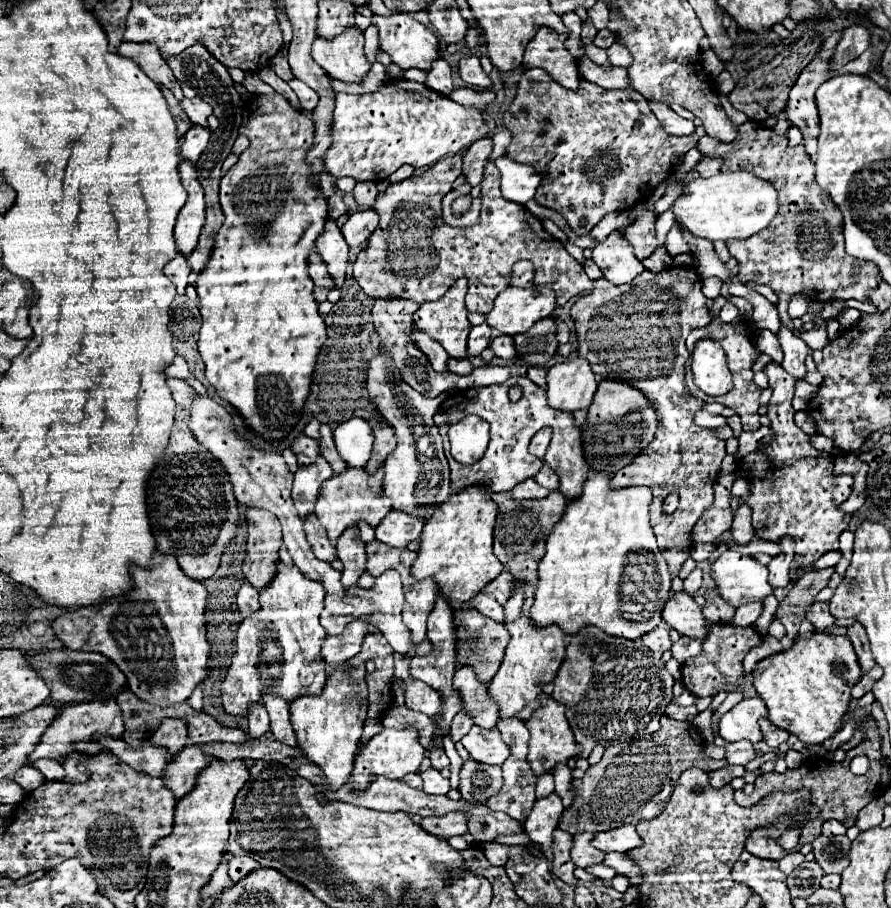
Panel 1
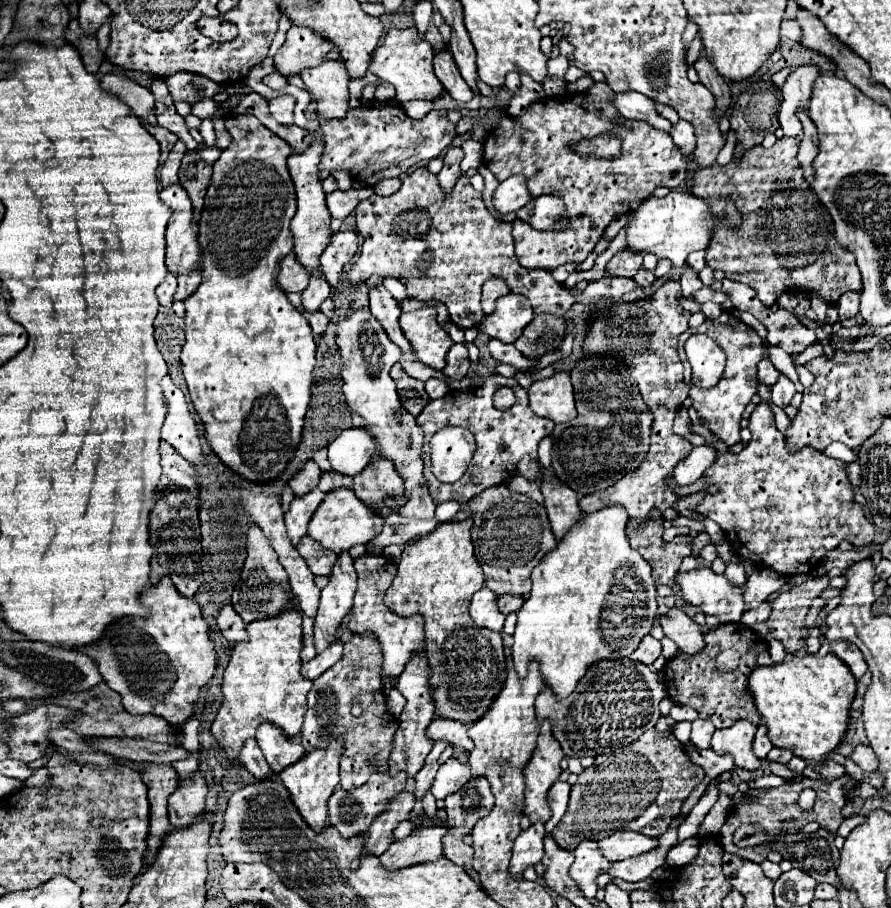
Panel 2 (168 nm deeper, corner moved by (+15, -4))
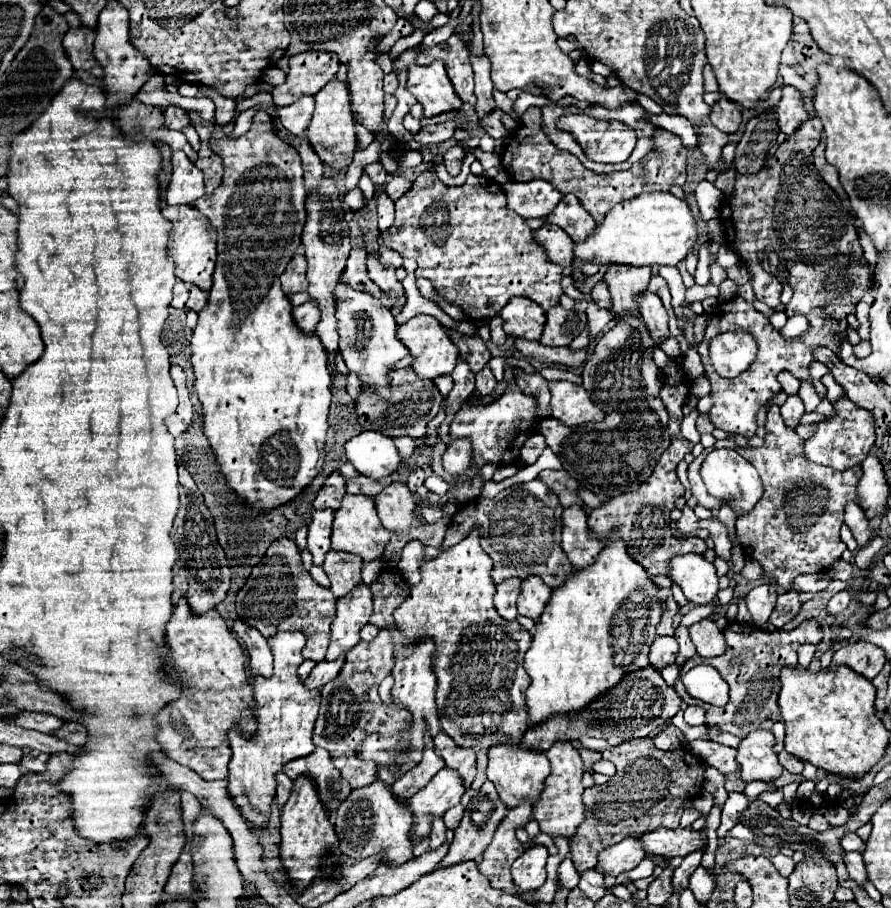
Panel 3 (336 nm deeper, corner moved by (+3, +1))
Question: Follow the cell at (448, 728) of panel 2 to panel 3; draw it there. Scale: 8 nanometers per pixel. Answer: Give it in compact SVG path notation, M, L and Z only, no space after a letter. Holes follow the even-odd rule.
M440 731L438 737L434 739L434 747L436 747L436 753L444 759L446 767L456 769L456 773L460 773L464 781L464 787L470 789L476 777L476 753L472 749L458 747L444 731Z

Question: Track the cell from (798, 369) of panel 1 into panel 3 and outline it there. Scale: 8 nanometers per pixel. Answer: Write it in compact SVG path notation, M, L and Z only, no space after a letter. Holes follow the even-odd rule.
M798 395L788 397L788 401L780 407L780 413L782 413L784 423L790 425L790 429L796 429L800 425L800 417L804 415L804 405L802 405L800 397Z

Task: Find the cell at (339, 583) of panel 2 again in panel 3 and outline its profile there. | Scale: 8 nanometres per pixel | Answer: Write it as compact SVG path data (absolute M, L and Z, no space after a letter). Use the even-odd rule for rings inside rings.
M364 583L358 585L352 593L348 593L348 597L338 599L338 611L332 621L332 637L326 653L328 661L348 653L352 647L358 645L360 629L368 623L370 615L372 593Z

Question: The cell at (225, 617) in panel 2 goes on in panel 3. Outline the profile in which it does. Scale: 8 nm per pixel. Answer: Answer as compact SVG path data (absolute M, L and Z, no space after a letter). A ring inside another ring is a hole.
M236 621L234 623L234 633L244 641L246 651L248 651L248 667L252 671L252 675L262 675L262 677L270 677L272 675L272 651L266 643L264 637L260 637L260 633L246 625L244 621Z

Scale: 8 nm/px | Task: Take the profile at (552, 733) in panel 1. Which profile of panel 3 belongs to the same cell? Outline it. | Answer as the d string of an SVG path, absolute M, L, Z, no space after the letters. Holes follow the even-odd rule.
M558 741L548 749L548 761L552 767L552 773L546 779L546 787L540 795L540 801L534 807L534 819L540 825L540 831L554 837L564 837L564 839L572 839L572 835L576 833L576 829L580 827L580 823L584 821L584 803L582 803L582 759L578 755L578 751L570 745L570 741Z

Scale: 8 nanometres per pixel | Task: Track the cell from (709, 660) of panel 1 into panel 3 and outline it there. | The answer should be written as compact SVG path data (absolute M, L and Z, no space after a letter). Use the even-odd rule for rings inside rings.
M808 619L804 621L800 627L792 629L792 631L774 631L774 633L766 633L756 625L742 625L742 623L728 623L726 627L726 637L728 637L728 651L720 657L714 659L700 659L698 655L692 657L684 667L682 673L690 671L692 667L706 663L712 665L714 669L718 669L718 673L722 675L722 679L730 685L730 701L724 707L714 707L714 705L706 705L704 701L692 699L680 679L676 681L674 689L676 693L684 699L686 705L698 705L706 711L706 725L710 727L718 727L726 733L738 735L738 737L746 737L748 733L752 733L752 729L764 729L770 731L772 725L776 721L782 721L780 709L778 709L778 693L780 693L780 671L784 667L798 667L796 661L796 649L802 643L814 643L818 645L824 637L822 627L816 619Z

